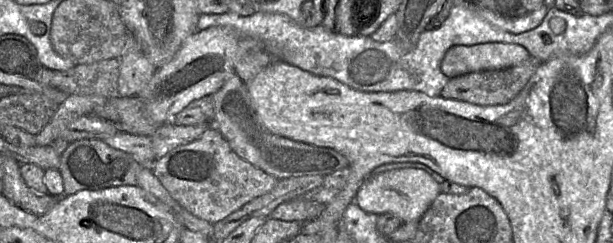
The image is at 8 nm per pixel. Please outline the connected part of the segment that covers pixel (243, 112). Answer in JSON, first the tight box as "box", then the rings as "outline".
{"box":[211,74,349,180],"outline":[[[236,74],[212,94],[212,100],[214,118],[211,127],[221,133],[240,158],[279,180],[303,175],[326,176],[349,165],[346,156],[333,149],[293,141],[267,131],[251,111],[245,85]]]}

